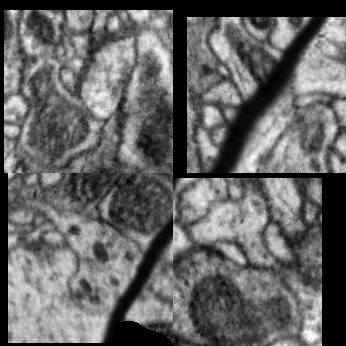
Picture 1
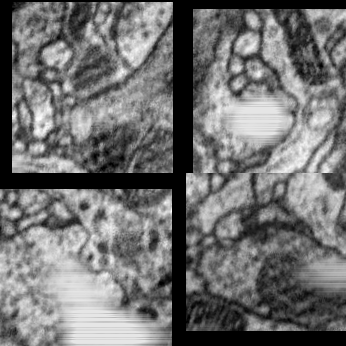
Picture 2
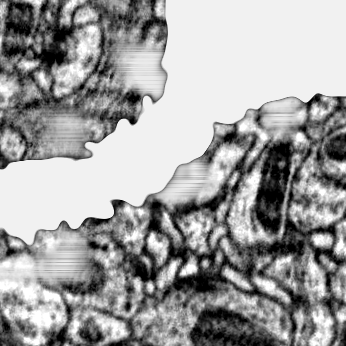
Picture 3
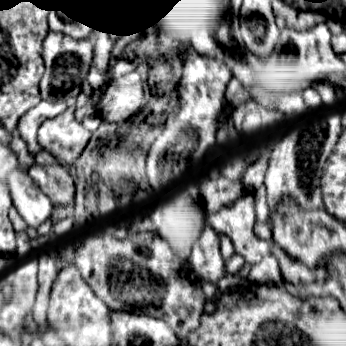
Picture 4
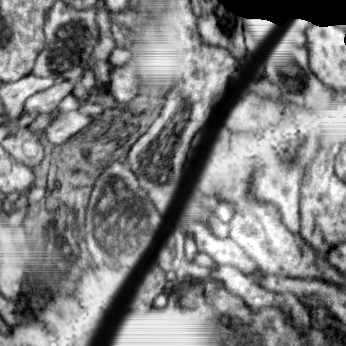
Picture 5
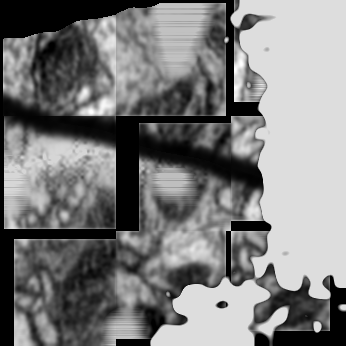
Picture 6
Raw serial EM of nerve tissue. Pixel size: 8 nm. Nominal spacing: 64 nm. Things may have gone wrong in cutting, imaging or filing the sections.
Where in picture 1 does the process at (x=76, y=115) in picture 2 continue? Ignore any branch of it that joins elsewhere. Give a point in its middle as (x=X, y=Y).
(x=52, y=173)

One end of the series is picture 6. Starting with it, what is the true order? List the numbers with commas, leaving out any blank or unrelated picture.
6, 5, 4, 3, 2, 1

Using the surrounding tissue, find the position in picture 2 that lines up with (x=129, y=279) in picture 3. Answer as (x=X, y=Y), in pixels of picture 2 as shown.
(x=196, y=227)

